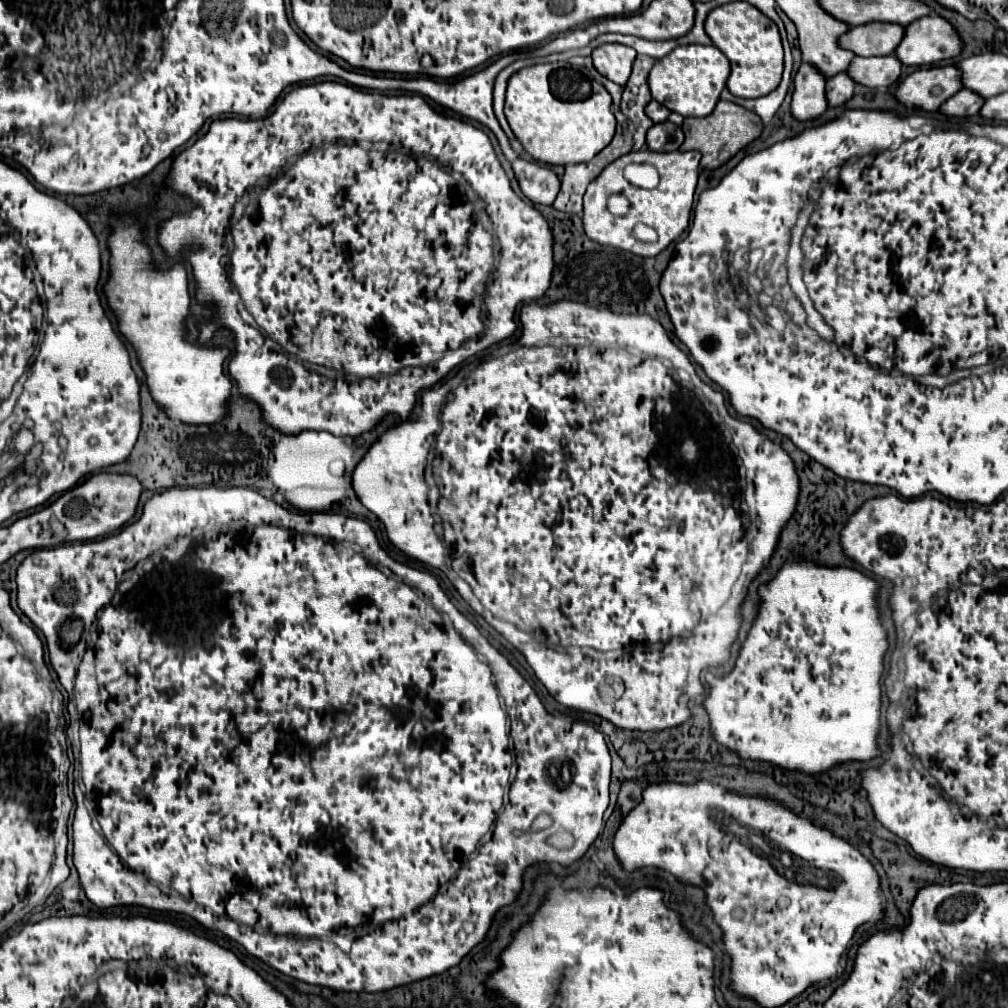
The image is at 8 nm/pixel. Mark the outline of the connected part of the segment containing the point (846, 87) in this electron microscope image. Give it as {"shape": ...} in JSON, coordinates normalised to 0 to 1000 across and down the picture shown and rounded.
{"shape":[[[840,70],[830,72],[828,76],[822,76],[820,78],[820,98],[822,98],[822,104],[828,106],[828,104],[834,104],[840,98],[844,98],[846,86],[848,86],[848,80],[844,80]]]}

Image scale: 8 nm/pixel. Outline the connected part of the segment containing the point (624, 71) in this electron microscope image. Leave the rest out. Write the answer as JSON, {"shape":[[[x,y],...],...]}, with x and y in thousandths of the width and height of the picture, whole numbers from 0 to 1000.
{"shape":[[[602,43],[602,45],[592,47],[586,57],[588,57],[590,68],[598,76],[606,78],[612,84],[620,84],[626,74],[626,66],[628,66],[632,53],[630,53],[630,49],[626,49],[622,45]]]}

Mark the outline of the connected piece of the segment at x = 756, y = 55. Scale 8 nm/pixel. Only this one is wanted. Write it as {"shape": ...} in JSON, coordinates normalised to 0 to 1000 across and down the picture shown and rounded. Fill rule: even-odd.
{"shape":[[[721,3],[709,7],[699,21],[699,31],[705,37],[707,45],[711,45],[721,59],[725,61],[725,74],[721,80],[721,88],[739,98],[751,98],[765,92],[777,74],[777,45],[771,25],[759,17],[753,9],[743,3]]]}

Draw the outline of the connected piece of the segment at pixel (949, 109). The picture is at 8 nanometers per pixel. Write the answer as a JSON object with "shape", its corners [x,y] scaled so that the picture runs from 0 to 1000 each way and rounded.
{"shape":[[[953,88],[947,96],[943,96],[936,102],[934,110],[943,116],[959,116],[959,114],[971,112],[975,102],[977,102],[977,98],[973,94],[965,92],[963,88]]]}

